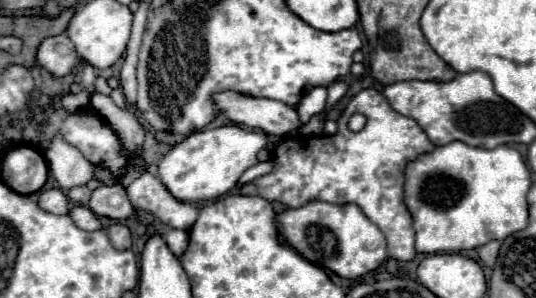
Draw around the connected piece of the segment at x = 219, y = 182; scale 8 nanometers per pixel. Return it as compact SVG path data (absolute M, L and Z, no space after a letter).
M220 126L214 130L194 132L176 144L158 164L158 174L166 190L180 202L206 202L228 194L238 178L258 162L256 154L266 146L264 132L246 132L238 126Z

